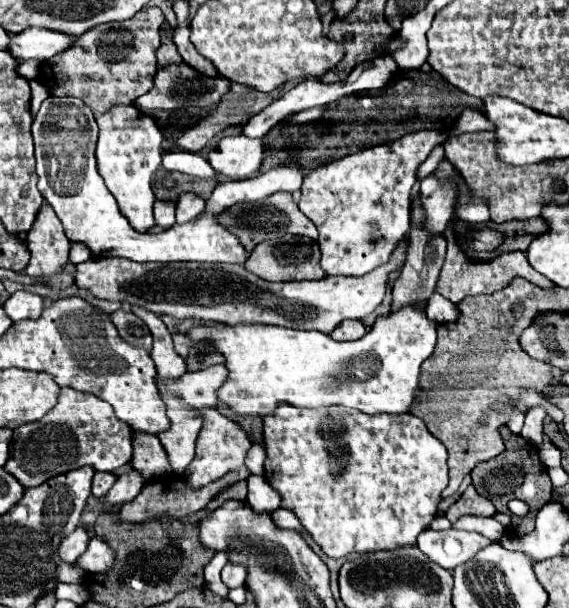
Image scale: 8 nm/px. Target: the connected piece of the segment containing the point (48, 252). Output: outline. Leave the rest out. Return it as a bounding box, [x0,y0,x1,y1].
[25,203,75,293]

